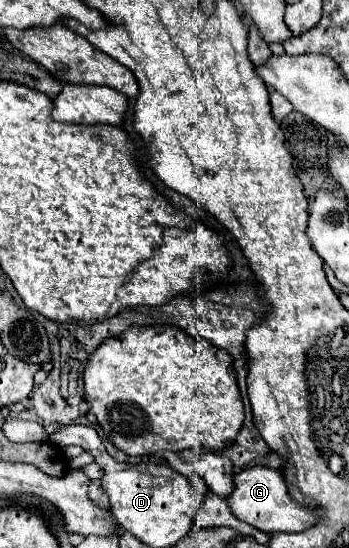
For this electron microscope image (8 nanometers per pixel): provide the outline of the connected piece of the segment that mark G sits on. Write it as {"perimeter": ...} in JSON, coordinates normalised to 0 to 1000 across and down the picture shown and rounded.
{"perimeter":[[[722,850],[670,869],[670,898],[653,905],[653,923],[665,934],[751,971],[860,971],[900,960],[917,949],[917,931],[854,920],[819,891],[819,872],[802,858],[762,850]]]}

